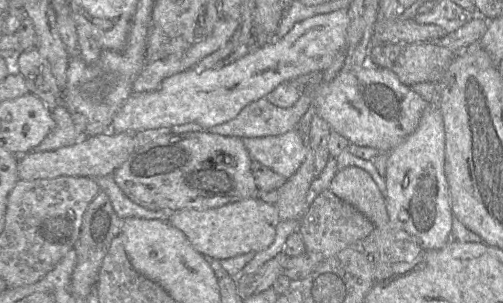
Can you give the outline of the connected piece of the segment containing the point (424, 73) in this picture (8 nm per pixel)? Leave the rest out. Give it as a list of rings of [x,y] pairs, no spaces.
[[[435,43],[405,44],[392,70],[409,87],[420,83],[440,85],[454,58],[452,51]]]

